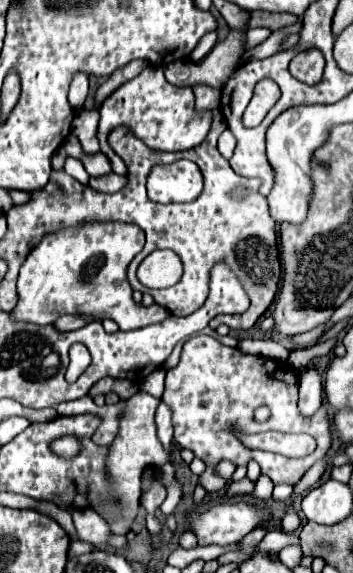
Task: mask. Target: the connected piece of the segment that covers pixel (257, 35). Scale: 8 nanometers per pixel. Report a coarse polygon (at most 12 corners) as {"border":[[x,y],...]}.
{"border":[[248,29],[246,49],[262,43],[270,29]]}

